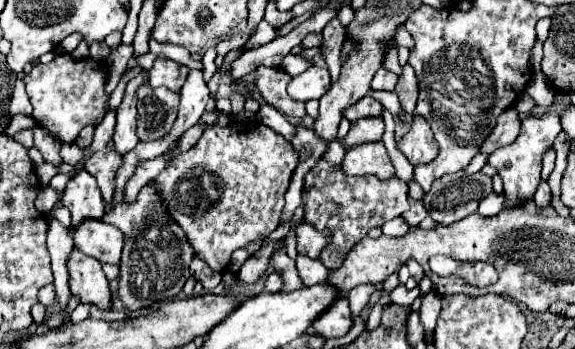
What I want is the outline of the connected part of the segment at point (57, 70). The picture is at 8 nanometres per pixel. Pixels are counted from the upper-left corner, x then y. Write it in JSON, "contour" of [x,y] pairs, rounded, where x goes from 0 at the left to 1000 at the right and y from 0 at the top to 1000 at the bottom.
{"contour":[[[103,155],[85,183],[64,183],[40,223],[50,287],[57,298],[57,338],[68,361],[92,378],[106,407],[123,413],[137,378],[155,355],[172,355],[183,332],[183,235],[186,189],[162,166],[134,172],[120,155]]]}

